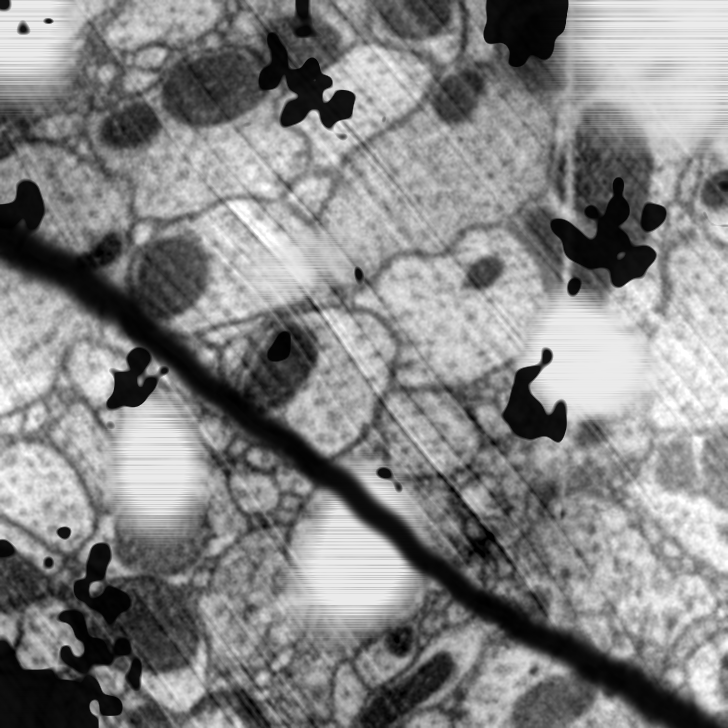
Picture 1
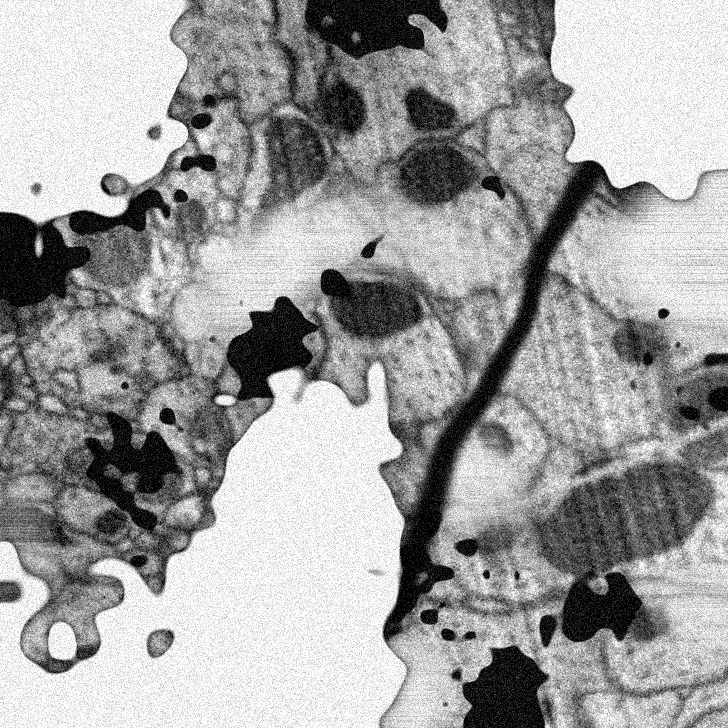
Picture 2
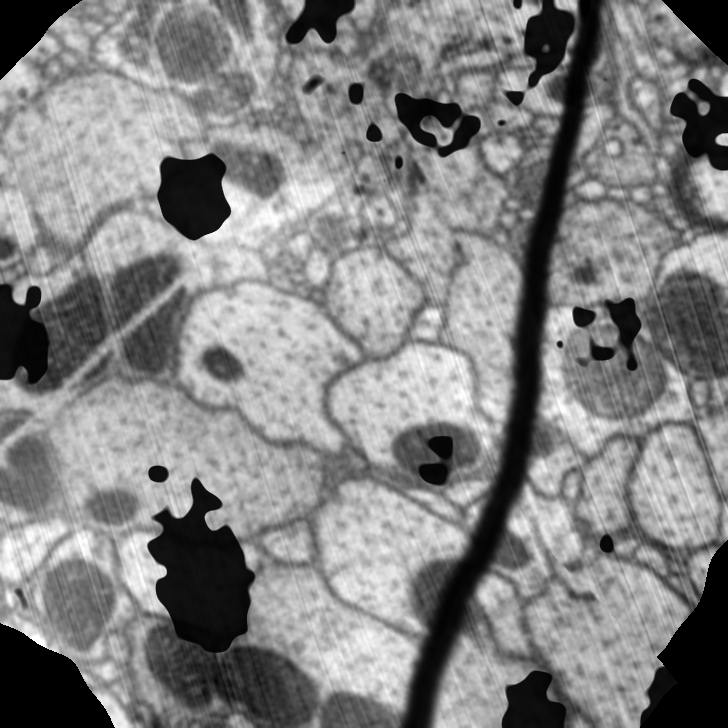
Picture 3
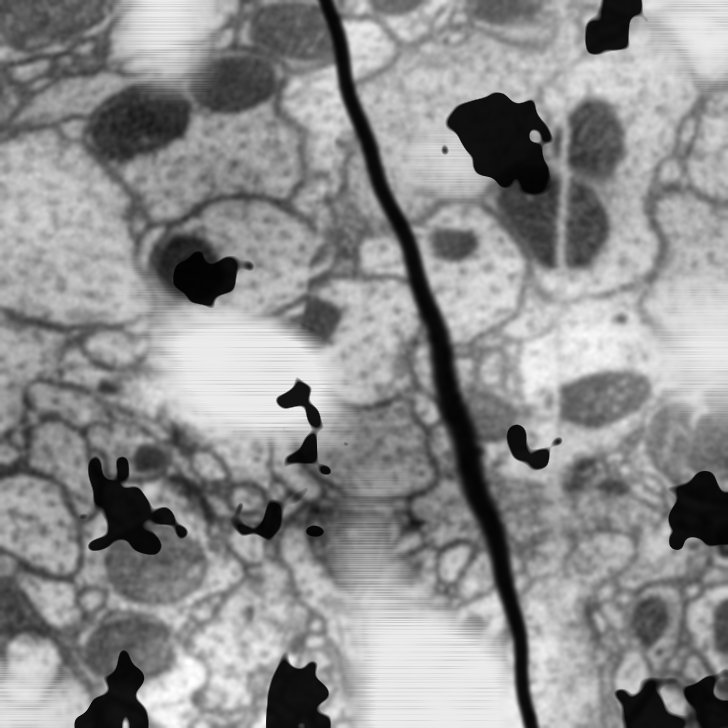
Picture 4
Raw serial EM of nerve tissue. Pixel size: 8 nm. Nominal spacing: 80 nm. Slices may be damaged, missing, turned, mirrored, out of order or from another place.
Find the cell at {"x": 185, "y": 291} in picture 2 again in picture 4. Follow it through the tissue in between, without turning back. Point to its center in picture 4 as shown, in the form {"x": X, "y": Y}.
{"x": 245, "y": 540}

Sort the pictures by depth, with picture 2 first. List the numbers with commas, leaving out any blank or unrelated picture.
2, 1, 3, 4

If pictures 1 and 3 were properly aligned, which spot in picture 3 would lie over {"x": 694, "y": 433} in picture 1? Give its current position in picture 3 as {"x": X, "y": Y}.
{"x": 193, "y": 95}

